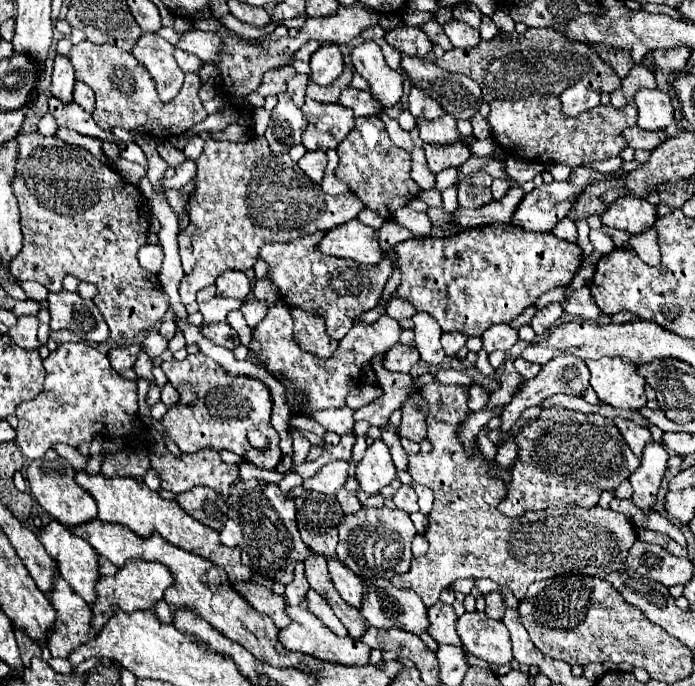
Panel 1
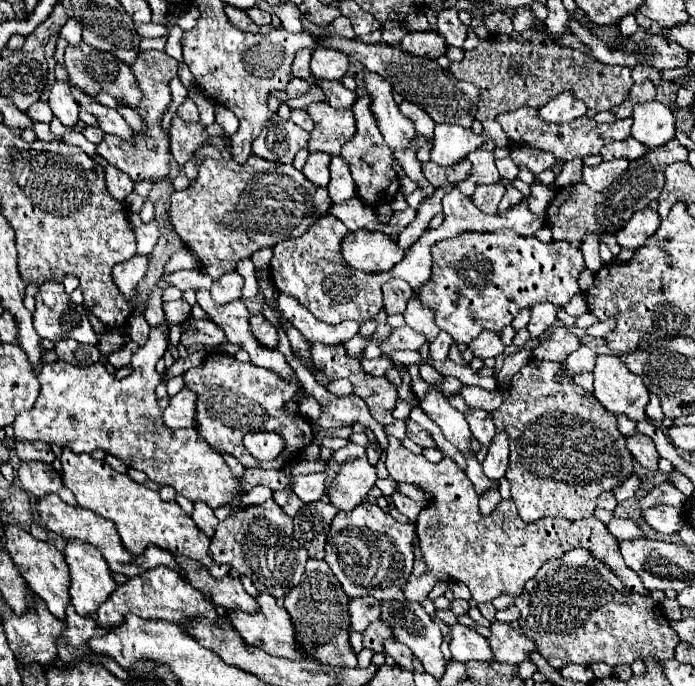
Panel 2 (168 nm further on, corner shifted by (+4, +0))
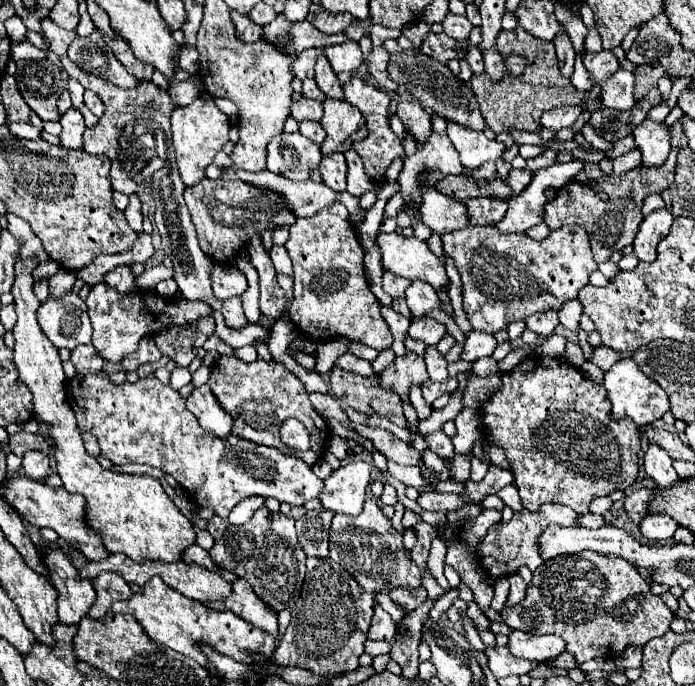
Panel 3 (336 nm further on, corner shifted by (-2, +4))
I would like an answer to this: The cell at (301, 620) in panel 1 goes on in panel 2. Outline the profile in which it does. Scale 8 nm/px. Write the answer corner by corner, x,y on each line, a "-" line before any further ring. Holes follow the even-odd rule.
258,594
258,604
260,604
260,612
256,614
248,614
248,612
240,612
240,610
228,610
228,616
234,624
234,628
240,632
240,636
252,644
262,648
264,652
268,652
270,656
278,656
278,658
288,658
288,660
306,660
306,652
302,652
302,648
296,644
296,630
292,624
292,618
288,614
288,610
284,606
276,604
276,598
270,594

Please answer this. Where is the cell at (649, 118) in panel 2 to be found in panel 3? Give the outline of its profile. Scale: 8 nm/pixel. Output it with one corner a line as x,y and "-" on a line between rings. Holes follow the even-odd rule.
644,120
636,130
636,148
642,154
642,166
662,166
670,152
670,130
652,120

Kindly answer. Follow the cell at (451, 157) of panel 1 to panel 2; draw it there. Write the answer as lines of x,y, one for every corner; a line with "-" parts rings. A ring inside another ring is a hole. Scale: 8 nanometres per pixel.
464,158
460,164
454,164
454,166
438,166
438,164
426,162
422,166
422,172
434,188
440,188
444,184
458,184
460,180
464,180
464,176
468,176
470,172
470,166
472,164
468,158

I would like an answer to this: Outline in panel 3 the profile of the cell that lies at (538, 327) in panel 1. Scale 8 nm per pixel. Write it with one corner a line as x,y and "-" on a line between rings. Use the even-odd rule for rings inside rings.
536,312
528,316
524,322
528,330
540,334
542,338
548,338
554,334
554,328
558,326
558,314
556,312

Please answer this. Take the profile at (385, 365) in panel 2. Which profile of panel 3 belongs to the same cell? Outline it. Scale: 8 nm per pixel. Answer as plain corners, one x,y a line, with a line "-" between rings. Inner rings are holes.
342,354
336,358
334,362
336,368
342,368
346,372
356,372
356,374
362,374
362,376
372,376
372,366
368,360
362,360
362,358
356,358
354,354

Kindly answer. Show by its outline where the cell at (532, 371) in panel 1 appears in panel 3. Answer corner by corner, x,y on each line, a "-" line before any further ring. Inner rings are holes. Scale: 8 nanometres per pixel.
528,356
510,372
500,376
502,386
482,404
484,440
506,452
510,468
520,490
526,510
536,512
546,502
572,508
586,514
588,504
598,496
614,490
626,490
638,478
640,428
632,420
610,420
610,400
602,384
586,378
578,368
566,364
564,358

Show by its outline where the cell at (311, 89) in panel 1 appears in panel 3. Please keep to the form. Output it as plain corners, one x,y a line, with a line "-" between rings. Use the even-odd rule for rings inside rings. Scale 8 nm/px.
298,98
292,102
290,106
290,116
298,122
302,120
314,120
314,122
320,122
322,118
322,104
316,102
316,100
310,100
310,98

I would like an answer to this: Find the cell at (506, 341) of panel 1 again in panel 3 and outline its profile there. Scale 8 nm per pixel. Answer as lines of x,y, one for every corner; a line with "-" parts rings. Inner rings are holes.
472,330
472,332
468,332
468,336
466,336
466,342
464,342
464,350
462,350
462,354
460,354
460,360
476,362
478,358
492,356
496,344
498,344
498,342
494,340
494,336
486,334
486,332
480,332
480,330

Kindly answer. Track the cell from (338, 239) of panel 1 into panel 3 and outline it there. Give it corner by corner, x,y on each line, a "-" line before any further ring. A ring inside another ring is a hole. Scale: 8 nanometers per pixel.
380,232
376,244
380,246
386,270
408,280
426,280
436,292
448,290
450,278
444,270
444,262
426,246
426,242
416,236
406,238
398,232

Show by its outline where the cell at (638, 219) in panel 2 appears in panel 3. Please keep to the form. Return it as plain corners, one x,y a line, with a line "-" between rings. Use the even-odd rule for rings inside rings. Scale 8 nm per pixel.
666,208
654,210
644,218
644,222
640,224
638,236
634,240
634,254
642,262
656,260
656,246
670,232
672,220
674,220
674,216

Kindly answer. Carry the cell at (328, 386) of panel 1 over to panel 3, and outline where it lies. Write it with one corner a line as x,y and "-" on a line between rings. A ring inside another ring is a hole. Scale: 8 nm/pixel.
420,318
420,320
412,320
410,324
410,336
422,340
424,344
438,344
448,332
446,326
438,320
432,318

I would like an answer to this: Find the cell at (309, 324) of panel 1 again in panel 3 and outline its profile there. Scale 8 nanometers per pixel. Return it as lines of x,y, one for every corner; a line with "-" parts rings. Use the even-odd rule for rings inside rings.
332,368
330,376
330,390
332,396
338,398
342,404
354,408
366,416
380,416
394,422
400,428
406,428
404,408
394,396
394,392
382,392
372,378
364,378
360,374
342,372
340,368

